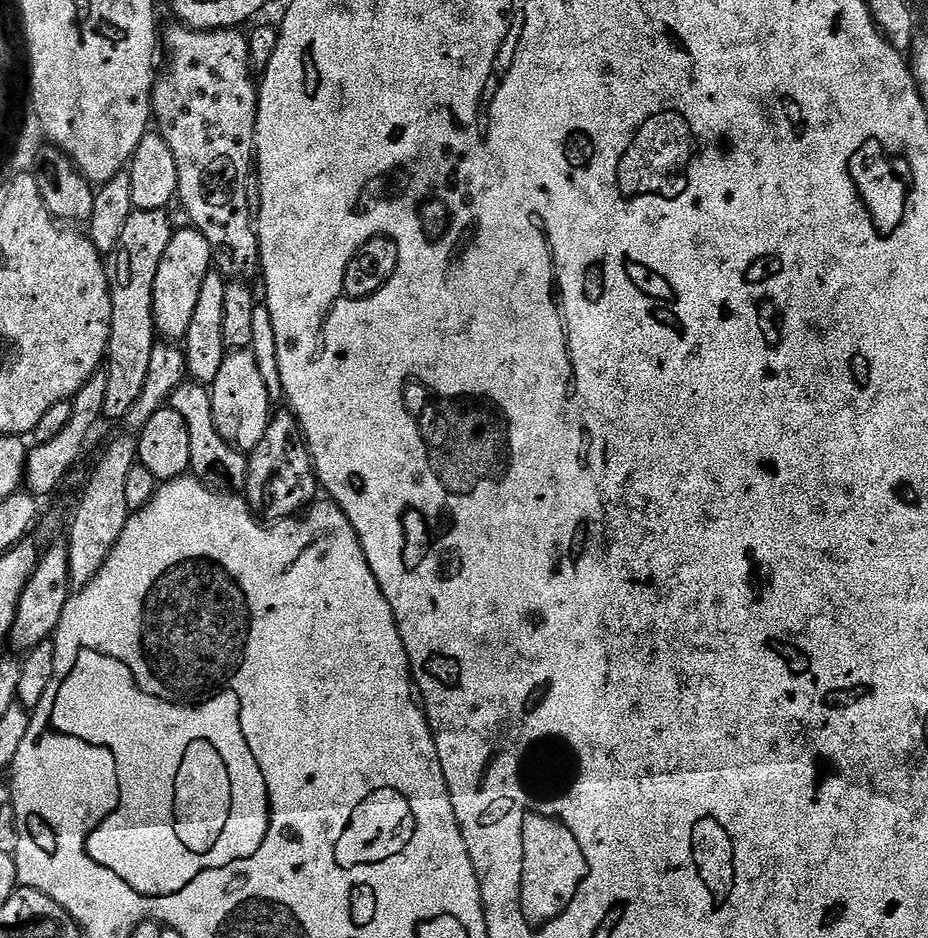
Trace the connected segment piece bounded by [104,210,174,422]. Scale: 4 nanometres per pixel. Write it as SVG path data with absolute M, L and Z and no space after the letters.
M133 211L118 246L107 261L108 289L112 299L112 333L108 339L106 353L106 402L104 416L107 419L123 421L132 403L144 393L146 370L150 366L150 350L158 343L156 323L152 317L154 302L154 278L158 278L158 266L166 246L174 231L172 220L167 211L141 212Z

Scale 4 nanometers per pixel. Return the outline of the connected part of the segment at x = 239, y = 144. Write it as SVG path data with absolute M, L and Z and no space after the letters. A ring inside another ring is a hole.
M172 22L162 32L162 48L168 51L168 73L161 75L152 86L152 114L160 137L170 146L174 162L178 165L178 200L188 211L191 227L203 234L212 247L212 259L221 276L232 280L251 281L251 276L261 271L260 237L254 227L254 208L248 205L248 179L254 176L254 153L256 151L256 111L258 110L258 84L252 75L254 69L248 60L248 36L240 30L197 30L179 22Z

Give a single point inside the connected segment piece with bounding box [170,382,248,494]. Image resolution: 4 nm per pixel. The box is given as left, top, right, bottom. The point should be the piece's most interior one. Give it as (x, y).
(214, 462)

